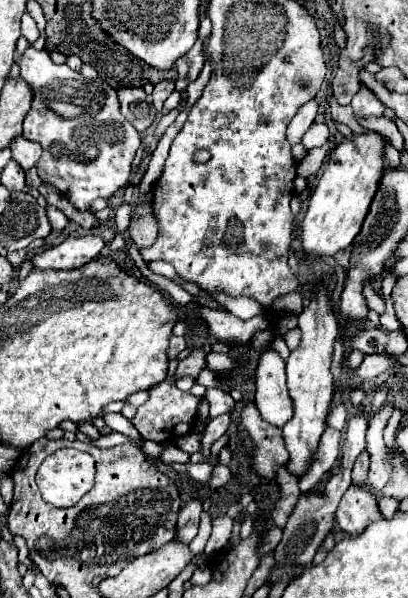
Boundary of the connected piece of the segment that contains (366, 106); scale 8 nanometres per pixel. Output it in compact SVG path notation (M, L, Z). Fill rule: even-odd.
M360 84L360 90L352 98L352 108L354 108L356 118L358 116L370 116L370 114L382 116L382 112L384 112L384 106L378 102L378 98L364 84Z

